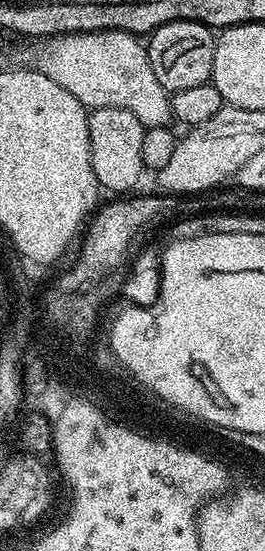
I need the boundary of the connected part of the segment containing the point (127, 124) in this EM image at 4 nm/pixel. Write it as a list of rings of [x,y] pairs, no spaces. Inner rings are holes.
[[[95,107],[88,114],[88,141],[92,169],[96,173],[99,188],[114,193],[130,193],[144,176],[141,147],[144,146],[146,128],[128,109],[112,109],[111,107]],[[131,190],[131,191],[130,191]]]

